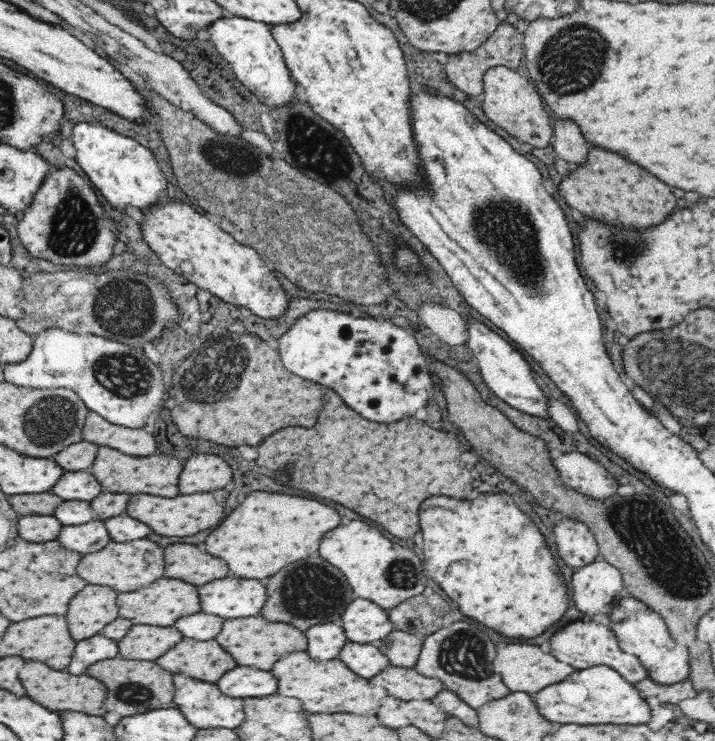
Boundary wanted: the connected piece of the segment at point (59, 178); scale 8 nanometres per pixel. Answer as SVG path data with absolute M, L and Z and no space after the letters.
M65 167L45 174L30 204L19 214L17 233L30 254L70 268L100 266L112 256L118 232L96 191L78 172Z

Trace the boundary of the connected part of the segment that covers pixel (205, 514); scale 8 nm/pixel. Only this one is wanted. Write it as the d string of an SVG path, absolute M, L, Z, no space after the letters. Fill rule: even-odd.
M198 492L176 498L136 494L128 502L128 514L136 520L144 520L144 524L148 524L160 536L192 536L196 532L216 526L224 518L224 508L214 500L210 492Z

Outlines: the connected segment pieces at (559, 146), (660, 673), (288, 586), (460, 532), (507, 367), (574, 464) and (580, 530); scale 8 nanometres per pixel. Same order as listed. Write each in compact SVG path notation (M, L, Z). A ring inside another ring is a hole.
M557 118L553 127L553 149L557 156L569 162L571 166L581 165L586 154L588 144L582 136L578 124L574 120L560 120Z
M625 593L609 614L609 627L614 631L620 648L636 655L648 673L648 678L660 684L672 684L689 676L689 647L678 646L660 613L646 603Z
M310 556L306 560L298 560L282 568L278 574L270 576L268 584L268 600L262 608L262 616L276 622L296 624L300 630L308 630L312 624L339 622L344 608L354 600L354 592L344 576L344 572L336 570L320 556ZM320 600L320 604L310 604Z
M480 494L476 500L452 500L446 506L428 502L420 508L418 516L424 536L424 568L450 600L458 602L458 608L466 616L512 638L534 638L564 616L568 608L568 588L562 572L536 524L516 506L509 494Z
M467 316L467 345L473 356L478 359L482 378L487 386L495 392L496 396L507 402L510 406L534 416L548 418L546 410L547 396L532 378L530 366L516 349L502 336L486 327L482 322Z
M570 452L551 457L550 461L562 482L578 493L596 500L608 499L616 494L618 480L614 480L614 476L588 454Z
M566 517L551 530L560 558L570 567L577 569L598 558L599 546L592 529L582 521Z

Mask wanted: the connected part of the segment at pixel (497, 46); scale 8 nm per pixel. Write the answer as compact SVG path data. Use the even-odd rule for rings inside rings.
M507 19L501 22L497 30L490 36L484 44L480 44L480 48L472 50L472 52L459 52L458 54L447 55L445 65L445 73L449 80L467 95L472 98L482 94L483 76L486 70L493 66L506 66L512 70L520 67L522 56L524 56L525 48L523 45L524 35L520 34L515 27L509 25Z

